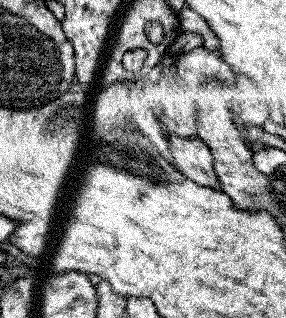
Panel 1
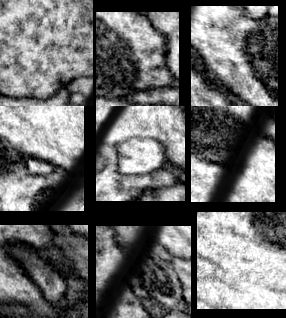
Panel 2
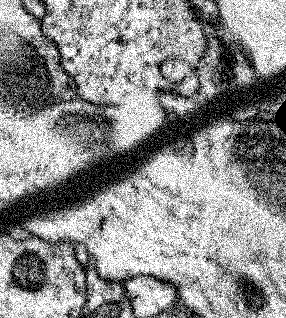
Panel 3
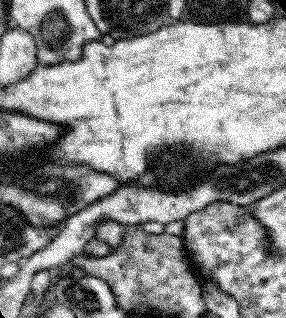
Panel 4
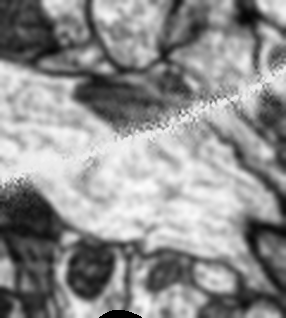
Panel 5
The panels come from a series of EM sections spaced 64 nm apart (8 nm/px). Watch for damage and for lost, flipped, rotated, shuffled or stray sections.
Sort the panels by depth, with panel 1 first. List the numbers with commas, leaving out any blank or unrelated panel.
1, 3, 2, 5, 4

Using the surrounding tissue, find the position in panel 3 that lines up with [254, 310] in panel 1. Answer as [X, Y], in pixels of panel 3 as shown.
[244, 296]

